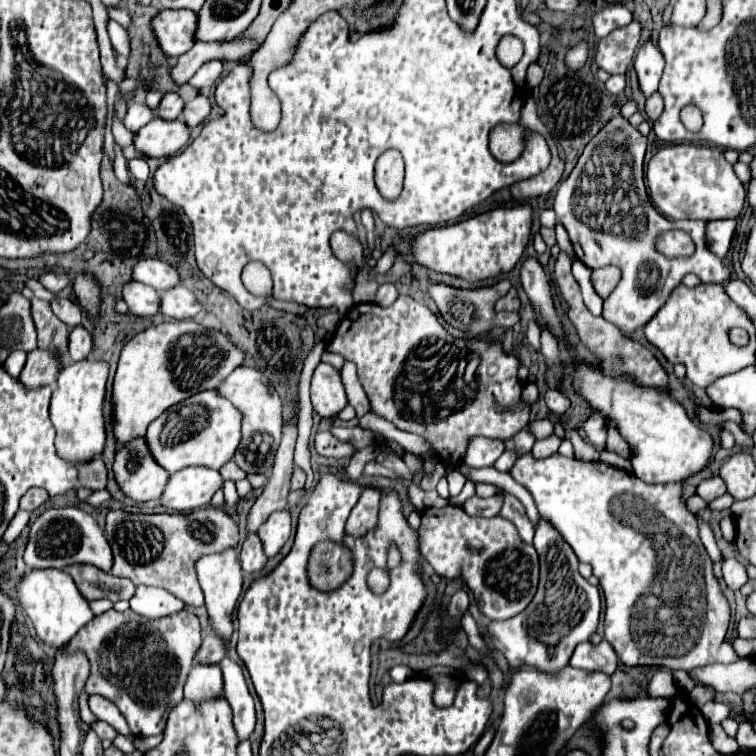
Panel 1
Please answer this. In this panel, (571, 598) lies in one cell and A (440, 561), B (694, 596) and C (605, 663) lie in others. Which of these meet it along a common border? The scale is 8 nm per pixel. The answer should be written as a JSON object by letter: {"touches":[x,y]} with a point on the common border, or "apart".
{"A":{"touches":[523,609]},"B":{"touches":[562,536]},"C":{"touches":[575,647]}}

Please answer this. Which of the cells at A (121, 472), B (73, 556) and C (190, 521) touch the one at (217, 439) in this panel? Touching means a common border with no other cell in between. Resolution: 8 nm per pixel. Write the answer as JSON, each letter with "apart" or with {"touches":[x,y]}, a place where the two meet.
{"A":{"touches":[153,459]},"B":"apart","C":"apart"}

